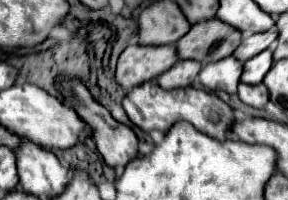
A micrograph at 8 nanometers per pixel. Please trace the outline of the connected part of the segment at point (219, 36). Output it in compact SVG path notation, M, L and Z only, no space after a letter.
M214 18L194 24L190 32L182 40L178 40L176 48L182 60L190 58L202 64L210 64L232 56L240 42L242 34L236 28Z

